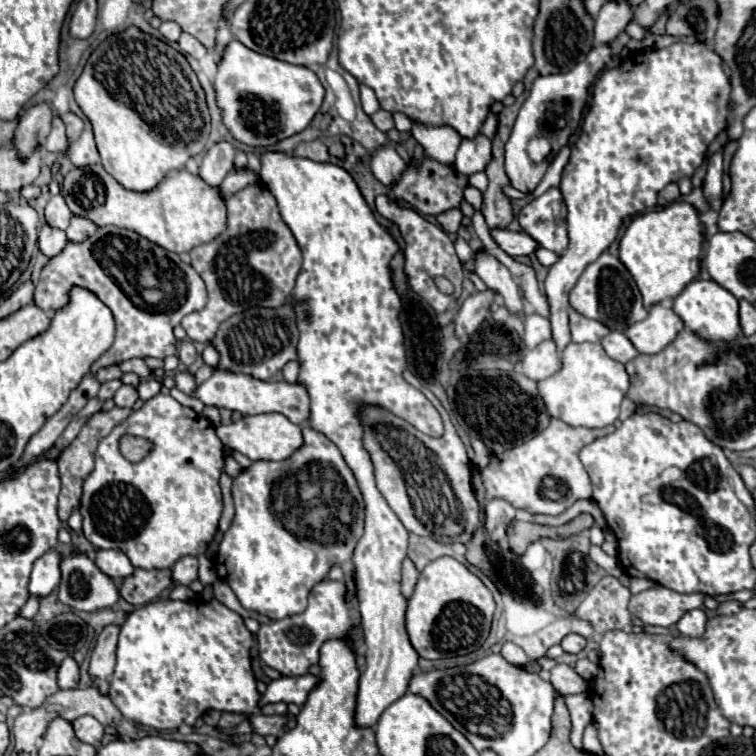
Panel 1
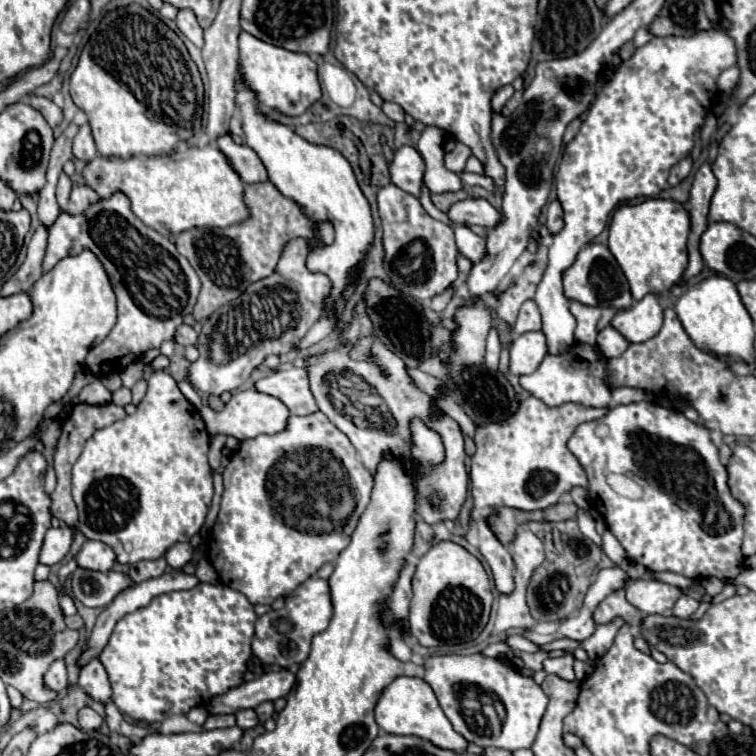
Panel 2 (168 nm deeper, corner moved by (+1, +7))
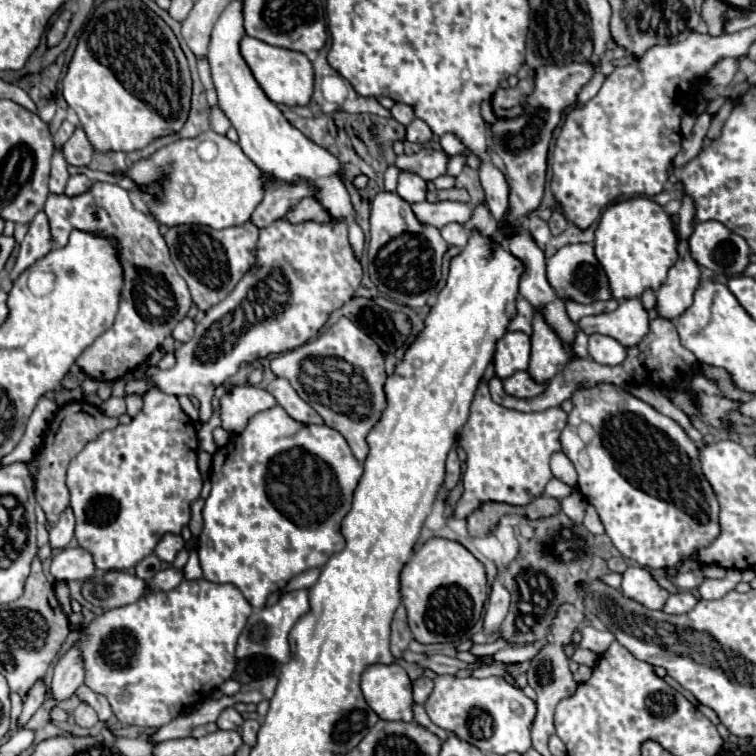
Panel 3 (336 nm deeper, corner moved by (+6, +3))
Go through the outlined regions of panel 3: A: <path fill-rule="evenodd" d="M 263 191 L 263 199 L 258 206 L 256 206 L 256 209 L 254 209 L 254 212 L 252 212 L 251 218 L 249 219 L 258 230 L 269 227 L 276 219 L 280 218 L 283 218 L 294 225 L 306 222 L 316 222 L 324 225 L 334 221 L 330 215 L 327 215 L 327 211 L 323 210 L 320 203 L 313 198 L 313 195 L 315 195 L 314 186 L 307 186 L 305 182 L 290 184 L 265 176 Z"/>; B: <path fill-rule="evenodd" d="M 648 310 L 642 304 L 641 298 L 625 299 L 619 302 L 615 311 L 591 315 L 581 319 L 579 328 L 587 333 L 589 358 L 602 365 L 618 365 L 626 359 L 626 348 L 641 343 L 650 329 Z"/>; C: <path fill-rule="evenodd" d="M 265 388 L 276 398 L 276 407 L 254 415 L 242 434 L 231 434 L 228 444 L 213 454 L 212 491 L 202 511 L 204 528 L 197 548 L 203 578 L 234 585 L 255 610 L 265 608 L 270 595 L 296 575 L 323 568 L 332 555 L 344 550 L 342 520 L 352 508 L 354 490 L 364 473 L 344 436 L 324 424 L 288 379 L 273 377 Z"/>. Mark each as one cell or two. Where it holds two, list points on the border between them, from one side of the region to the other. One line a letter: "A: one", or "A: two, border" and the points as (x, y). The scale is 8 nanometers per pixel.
A: two, border (312, 197), (306, 196), (302, 198), (283, 217)
B: two, border (588, 335), (598, 332), (612, 336), (625, 348)
C: two, border (277, 404), (296, 420), (323, 424)

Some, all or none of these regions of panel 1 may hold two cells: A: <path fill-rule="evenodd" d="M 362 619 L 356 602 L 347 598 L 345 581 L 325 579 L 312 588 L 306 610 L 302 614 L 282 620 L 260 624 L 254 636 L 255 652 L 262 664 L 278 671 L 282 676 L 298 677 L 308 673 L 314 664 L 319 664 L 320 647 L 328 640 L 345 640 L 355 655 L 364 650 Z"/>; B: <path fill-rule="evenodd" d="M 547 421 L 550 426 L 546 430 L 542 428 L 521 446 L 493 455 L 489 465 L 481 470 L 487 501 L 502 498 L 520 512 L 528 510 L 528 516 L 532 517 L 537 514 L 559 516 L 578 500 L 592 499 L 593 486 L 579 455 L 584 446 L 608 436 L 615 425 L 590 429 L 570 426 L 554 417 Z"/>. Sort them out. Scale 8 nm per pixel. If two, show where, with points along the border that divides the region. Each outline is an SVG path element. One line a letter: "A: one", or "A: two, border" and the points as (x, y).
A: one
B: one

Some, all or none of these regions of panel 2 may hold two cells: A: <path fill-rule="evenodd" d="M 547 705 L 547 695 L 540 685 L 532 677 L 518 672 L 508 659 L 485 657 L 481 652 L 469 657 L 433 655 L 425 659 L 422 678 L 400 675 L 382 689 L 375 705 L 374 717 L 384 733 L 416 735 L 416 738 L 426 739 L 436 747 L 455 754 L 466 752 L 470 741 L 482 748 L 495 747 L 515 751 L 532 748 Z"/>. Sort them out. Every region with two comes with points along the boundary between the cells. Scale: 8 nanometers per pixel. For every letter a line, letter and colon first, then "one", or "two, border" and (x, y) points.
A: two, border (422, 677), (434, 692), (438, 706), (450, 725), (467, 742)

